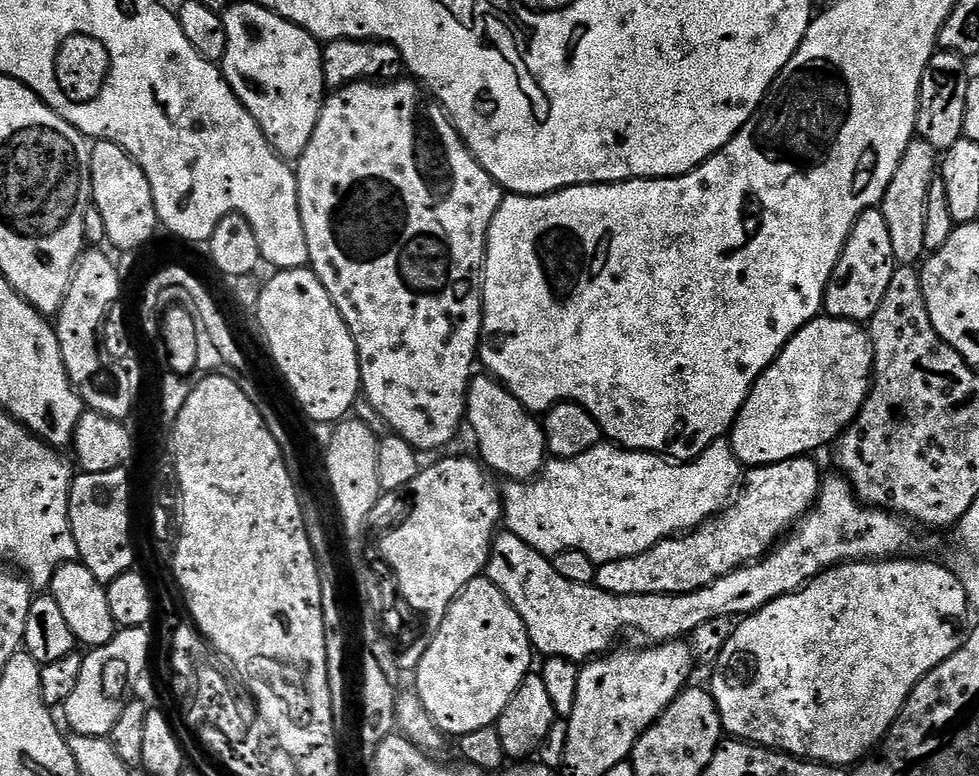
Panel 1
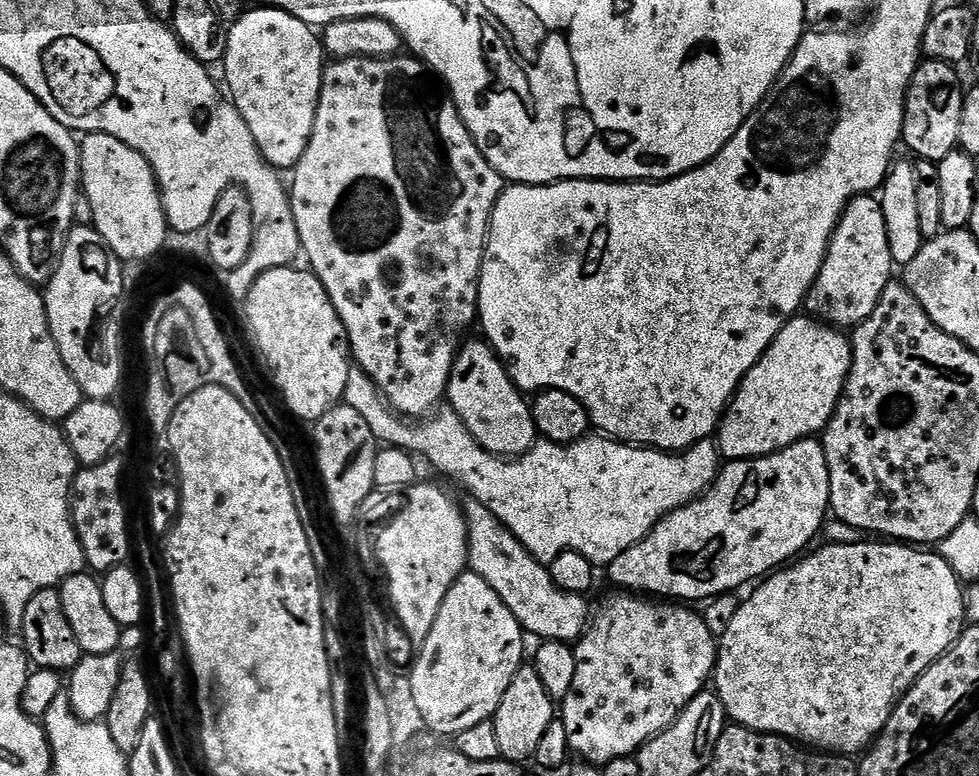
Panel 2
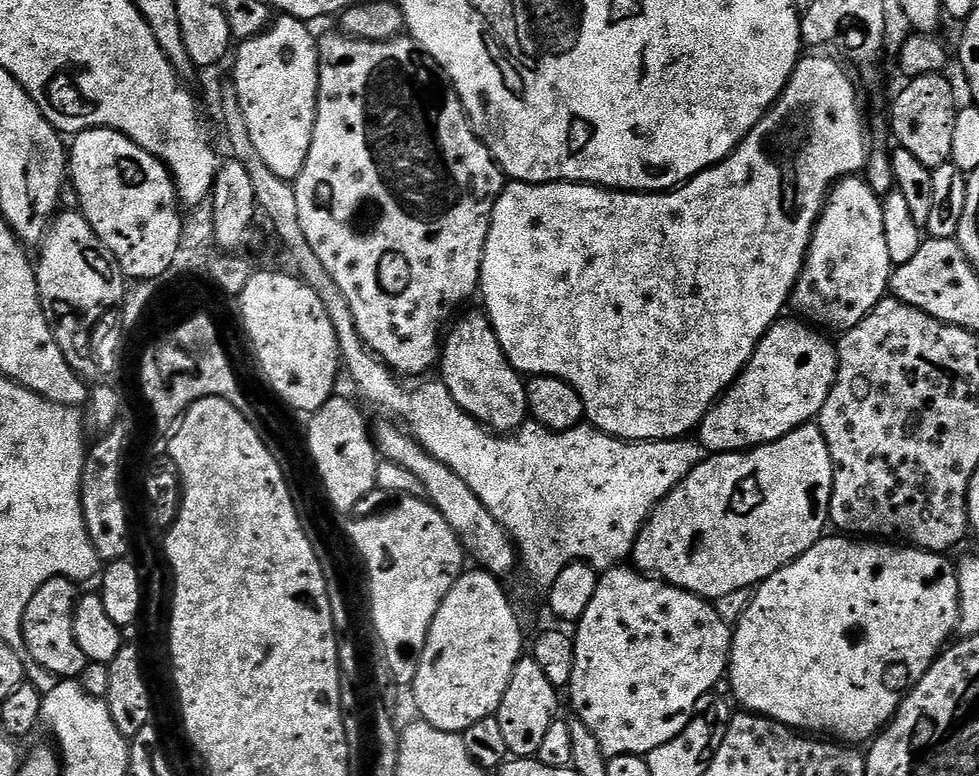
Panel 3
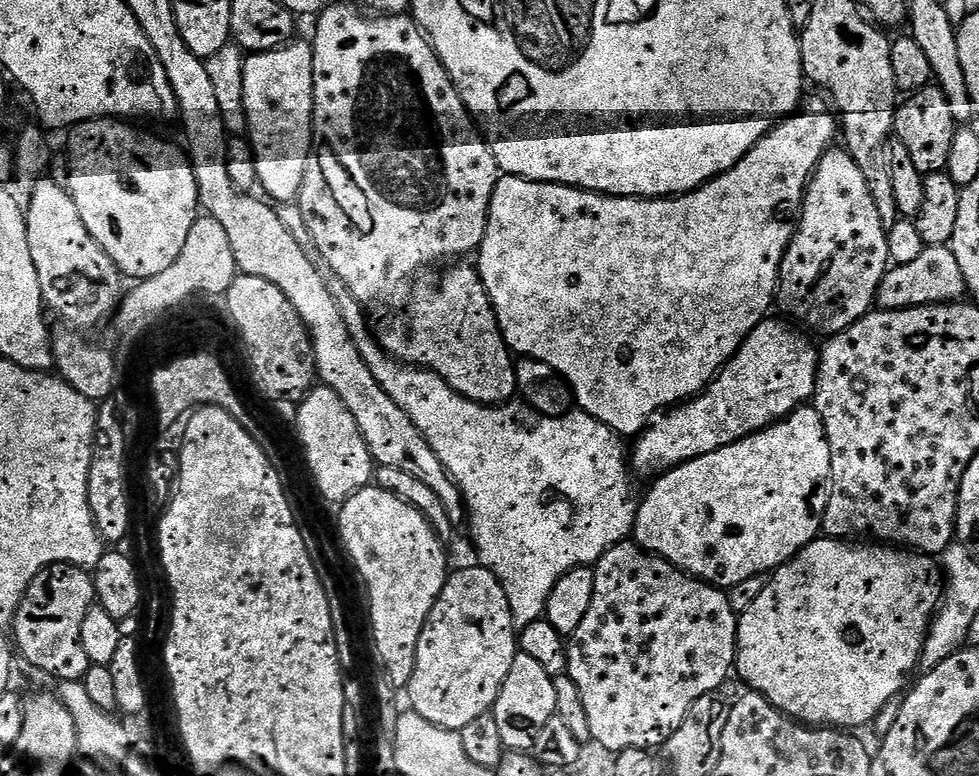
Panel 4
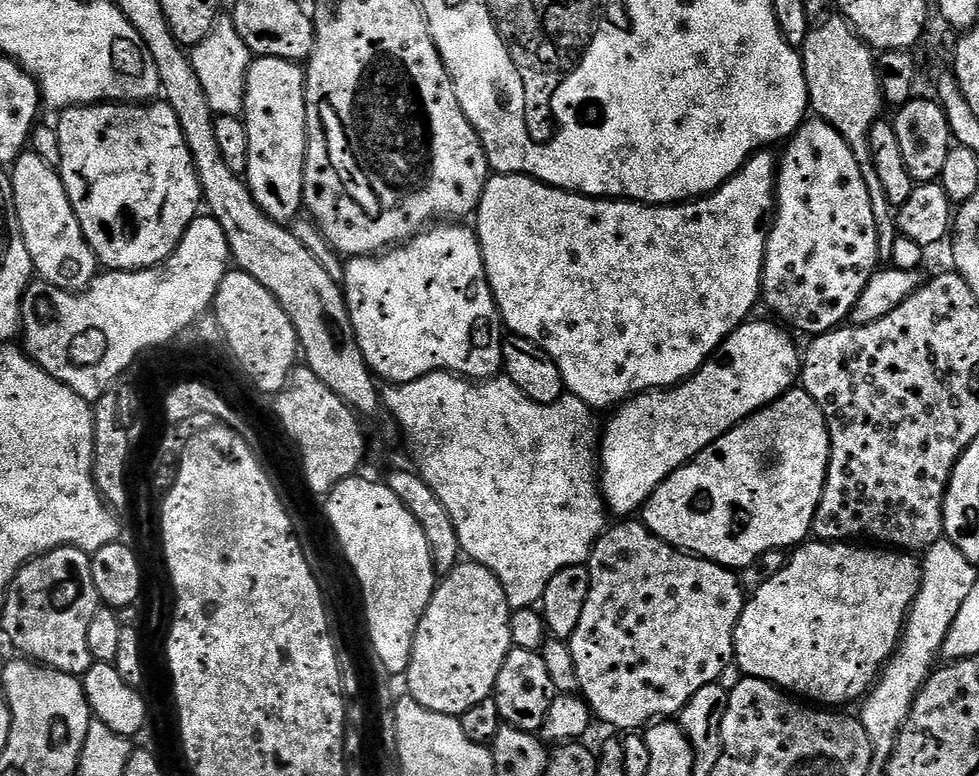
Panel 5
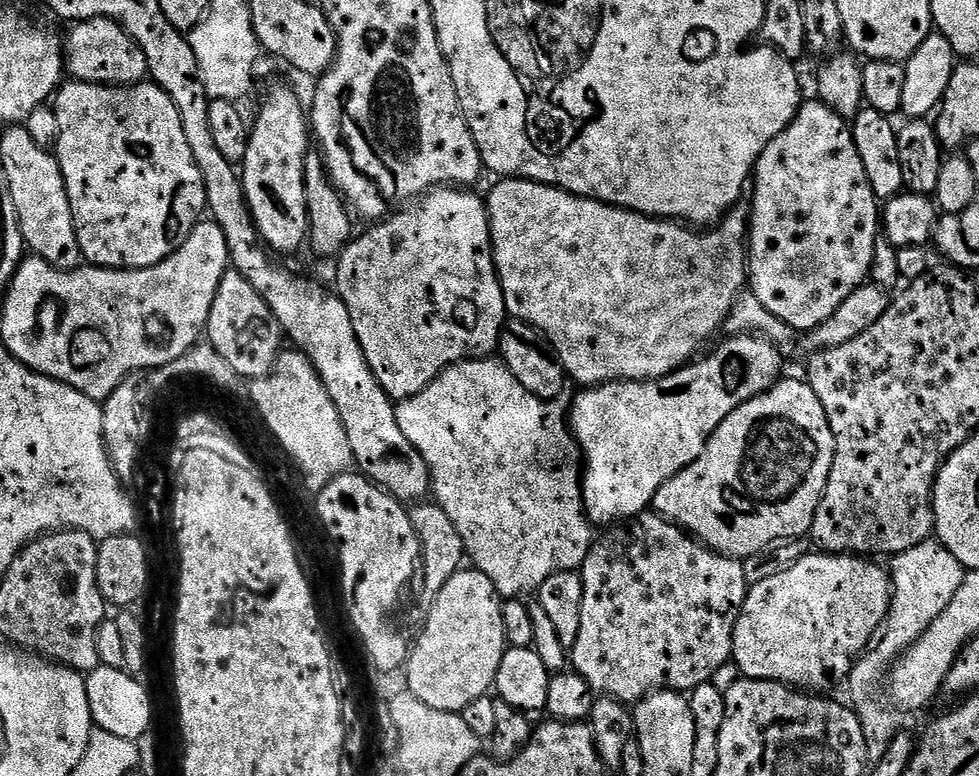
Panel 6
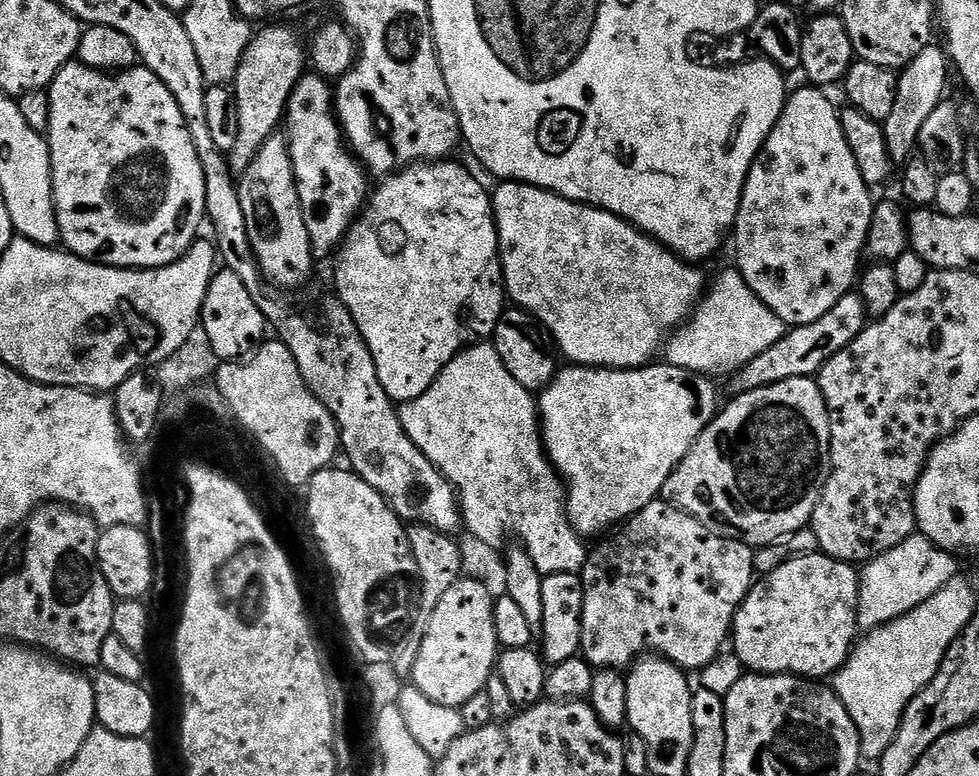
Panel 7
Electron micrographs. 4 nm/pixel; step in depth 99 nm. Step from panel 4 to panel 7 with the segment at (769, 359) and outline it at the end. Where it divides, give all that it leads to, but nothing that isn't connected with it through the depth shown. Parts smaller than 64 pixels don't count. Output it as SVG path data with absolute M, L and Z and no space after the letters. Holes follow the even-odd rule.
M653 362L642 368L582 368L579 366L564 366L557 371L555 378L545 386L538 396L538 411L540 413L540 431L544 437L544 450L552 461L552 467L566 481L566 515L568 523L582 538L599 537L609 530L629 520L638 510L642 510L652 500L663 493L666 478L686 458L686 454L694 446L694 442L706 430L706 426L715 418L718 411L716 404L716 384L711 375L682 370L667 362Z

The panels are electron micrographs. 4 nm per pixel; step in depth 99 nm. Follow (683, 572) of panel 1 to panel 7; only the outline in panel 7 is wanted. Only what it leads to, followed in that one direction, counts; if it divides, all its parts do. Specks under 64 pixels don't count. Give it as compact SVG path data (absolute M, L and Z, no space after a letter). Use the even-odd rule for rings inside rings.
M811 376L786 378L731 398L725 408L723 405L717 411L706 430L702 430L670 478L666 478L662 496L671 507L698 518L714 534L741 540L760 550L763 544L784 540L811 525L814 506L818 506L830 467L830 418L819 383Z

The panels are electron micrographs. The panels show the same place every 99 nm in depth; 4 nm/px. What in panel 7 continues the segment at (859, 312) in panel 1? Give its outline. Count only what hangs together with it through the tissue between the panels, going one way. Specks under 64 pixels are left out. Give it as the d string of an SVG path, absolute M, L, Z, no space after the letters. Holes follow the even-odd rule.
M816 86L803 87L798 89L793 96L791 93L785 99L784 109L774 126L774 130L770 130L766 142L756 155L756 160L750 166L750 174L744 183L734 229L734 235L736 235L735 267L744 275L744 280L750 286L750 290L754 290L754 294L758 294L758 298L762 298L762 302L766 302L766 306L770 306L770 310L774 310L774 314L778 314L778 318L782 318L785 325L788 326L818 322L818 318L822 318L822 314L826 314L826 310L834 307L834 302L838 302L838 298L853 291L858 280L858 273L862 268L860 255L863 257L866 252L868 231L870 230L874 207L873 189L862 178L862 174L858 170L858 162L854 162L854 153L851 152L850 145L846 143L846 134L840 125L838 108L835 108L828 101L828 96L824 93L827 91Z

